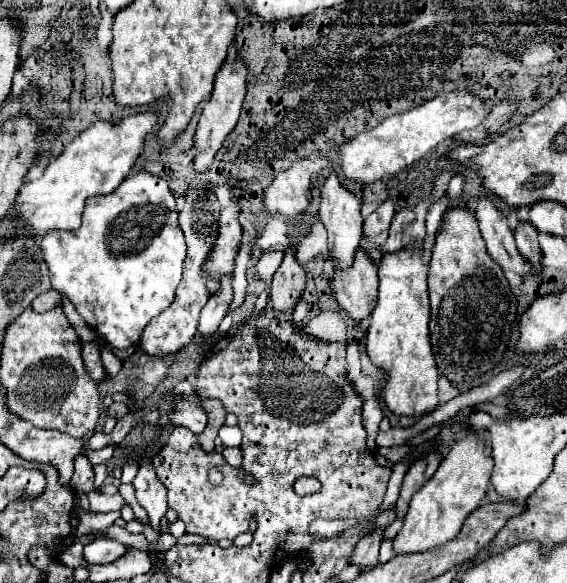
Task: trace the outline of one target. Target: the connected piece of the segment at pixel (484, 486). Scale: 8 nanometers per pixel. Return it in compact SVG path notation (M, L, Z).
M476 430L468 432L462 440L456 440L440 462L436 474L412 496L404 528L394 538L396 554L424 552L446 544L458 534L464 518L484 502L492 476L492 456L486 452L484 434L486 430Z

